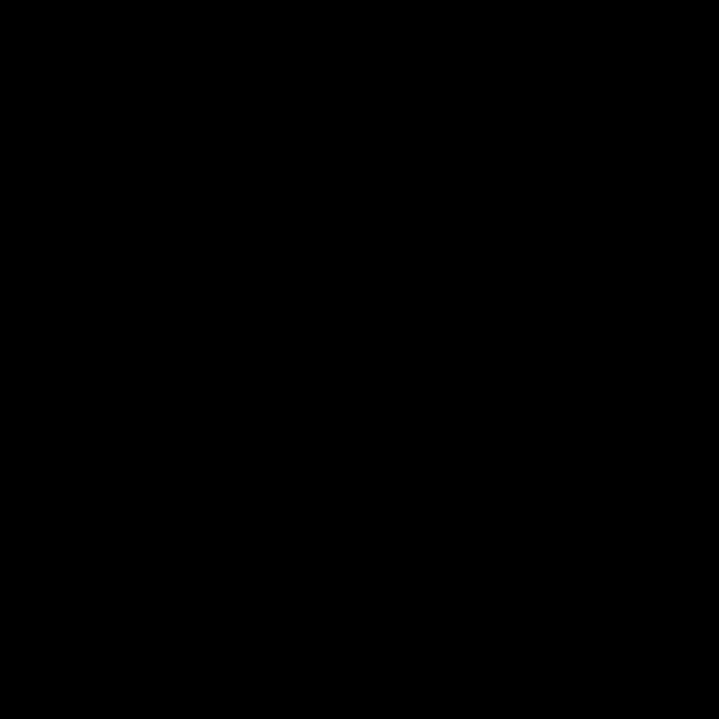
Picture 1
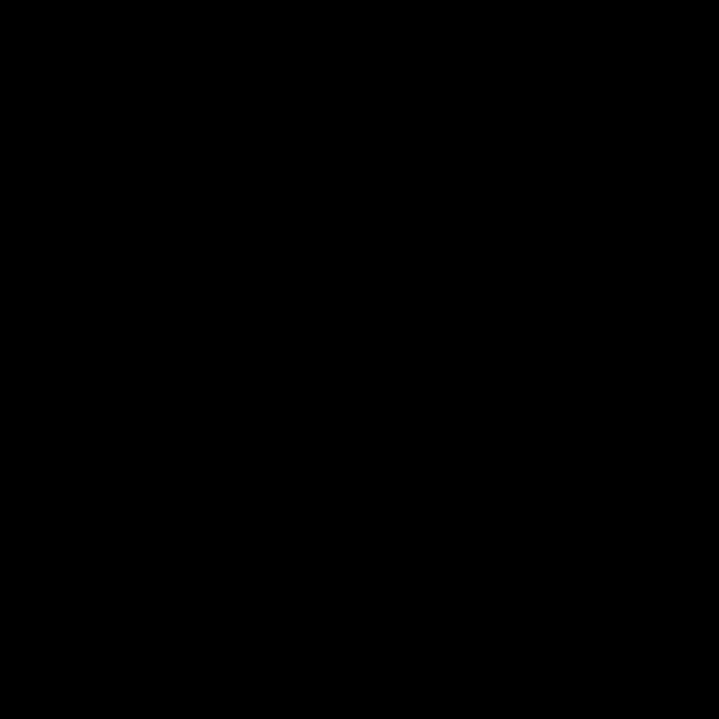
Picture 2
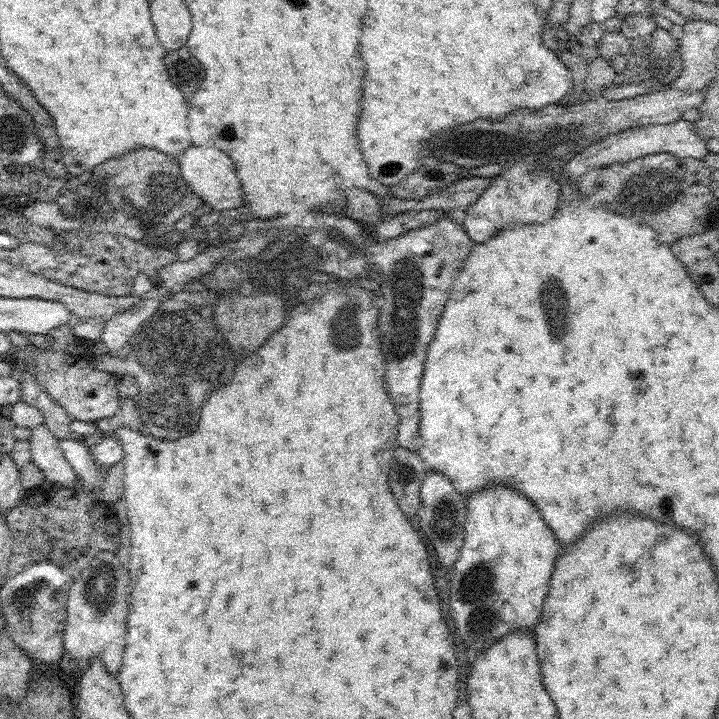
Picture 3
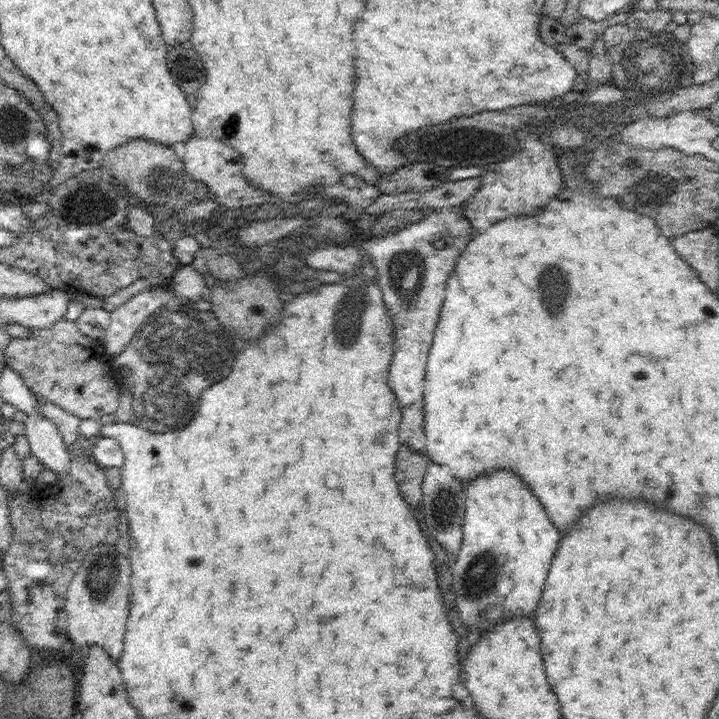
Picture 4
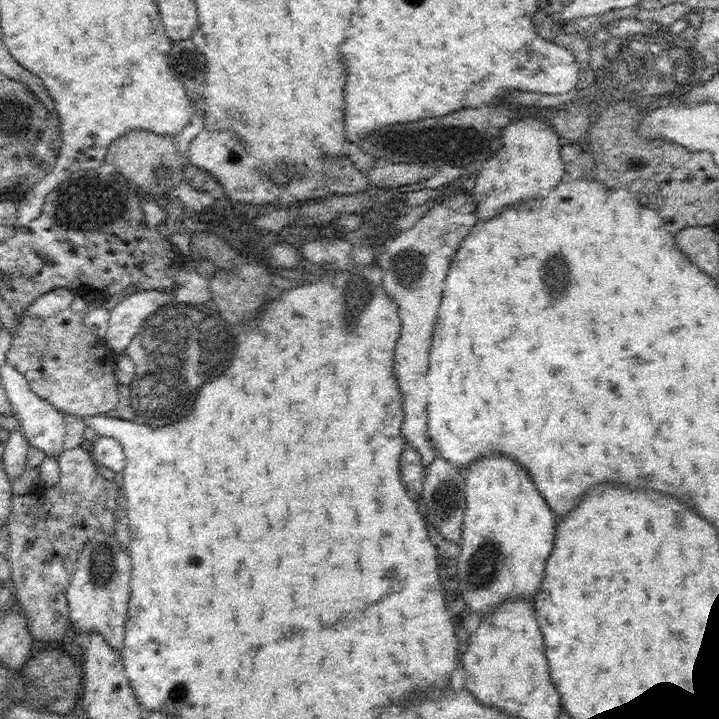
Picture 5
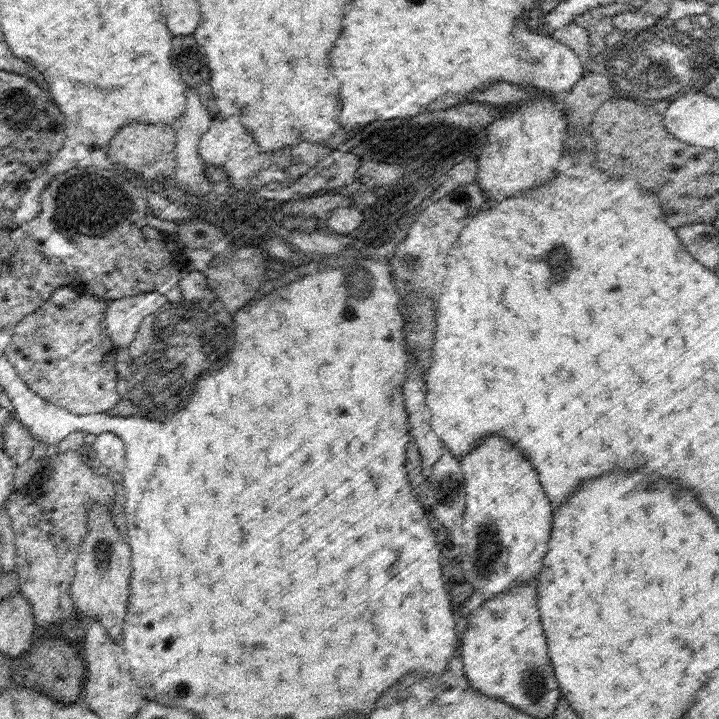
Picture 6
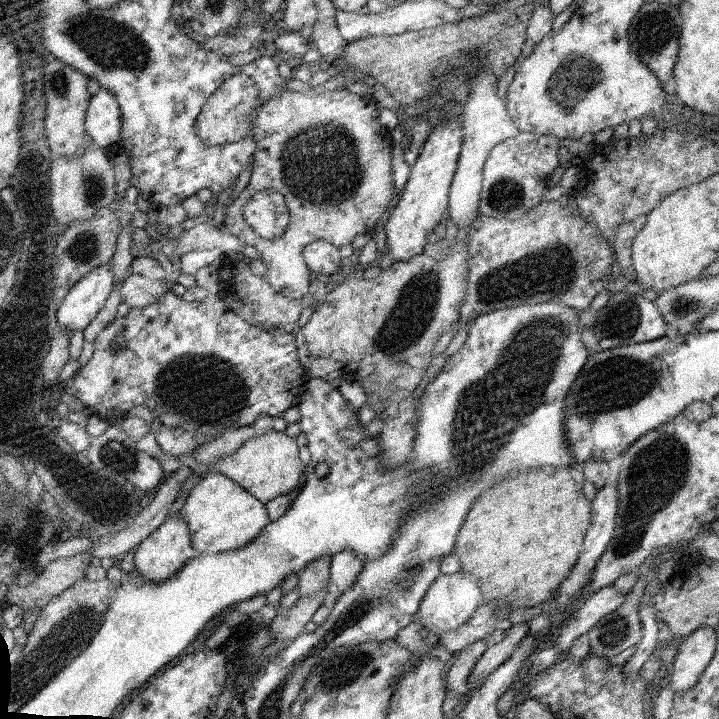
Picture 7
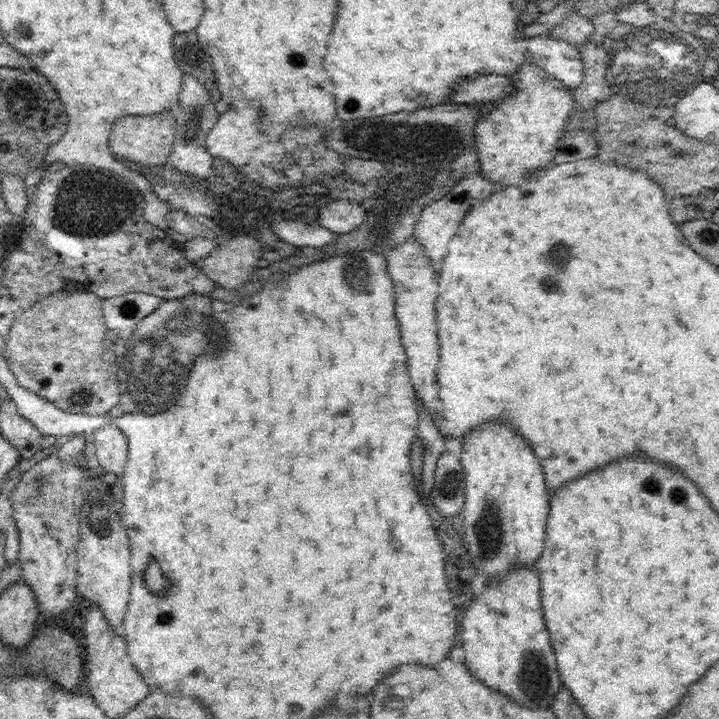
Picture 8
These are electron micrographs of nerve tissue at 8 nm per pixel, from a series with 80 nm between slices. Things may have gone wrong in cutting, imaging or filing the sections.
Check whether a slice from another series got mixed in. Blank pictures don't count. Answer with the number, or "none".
7

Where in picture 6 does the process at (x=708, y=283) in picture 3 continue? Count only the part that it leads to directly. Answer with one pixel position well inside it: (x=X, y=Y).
(x=703, y=241)

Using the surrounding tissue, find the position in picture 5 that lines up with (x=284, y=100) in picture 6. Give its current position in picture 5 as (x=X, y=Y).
(x=284, y=100)

